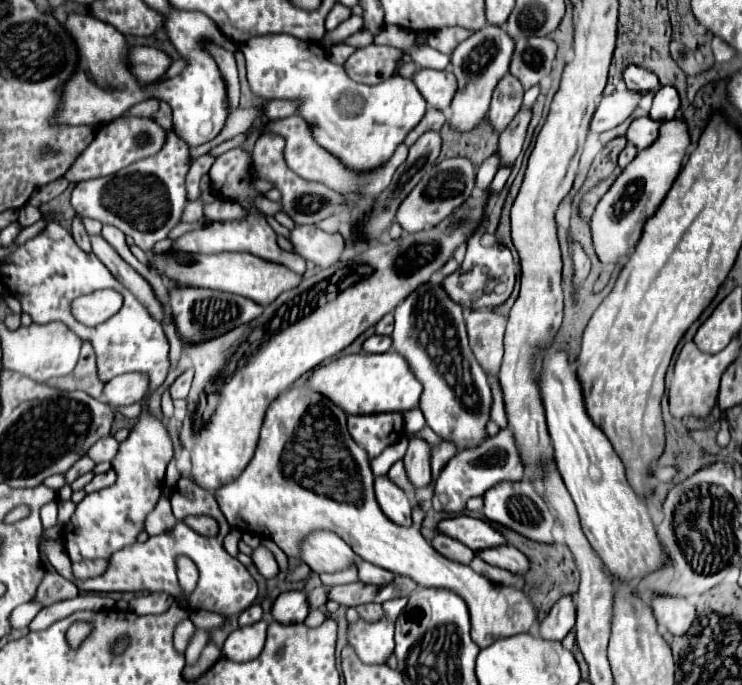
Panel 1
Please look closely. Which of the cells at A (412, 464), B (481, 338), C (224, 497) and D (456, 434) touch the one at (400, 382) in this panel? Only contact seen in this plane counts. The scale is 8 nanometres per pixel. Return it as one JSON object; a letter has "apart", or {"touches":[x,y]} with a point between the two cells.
{"A":"apart","B":"apart","C":{"touches":[329,398]},"D":{"touches":[413,373]}}

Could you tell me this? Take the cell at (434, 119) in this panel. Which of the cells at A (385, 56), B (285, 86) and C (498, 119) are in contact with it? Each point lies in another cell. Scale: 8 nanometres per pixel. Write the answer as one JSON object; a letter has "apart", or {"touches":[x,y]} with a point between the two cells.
{"A":"apart","B":{"touches":[415,125]},"C":"apart"}

